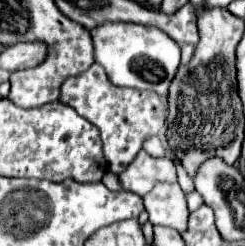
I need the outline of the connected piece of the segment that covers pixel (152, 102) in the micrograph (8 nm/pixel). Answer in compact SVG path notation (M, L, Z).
M93 64L87 72L79 76L71 76L61 86L61 102L75 108L83 118L95 124L101 130L103 152L109 164L109 170L119 174L125 166L135 158L141 150L143 140L151 134L161 132L165 124L165 100L159 98L155 92L147 90L127 90L121 86L111 84L105 70L99 64Z

